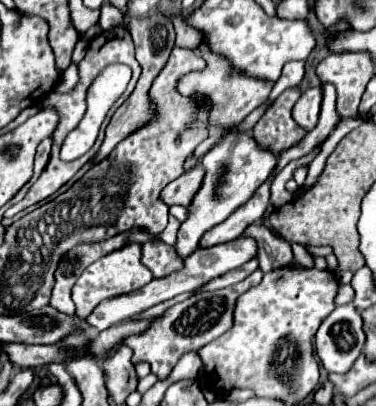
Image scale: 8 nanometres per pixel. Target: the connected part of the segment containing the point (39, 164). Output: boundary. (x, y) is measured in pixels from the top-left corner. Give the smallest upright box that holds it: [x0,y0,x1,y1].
[30,138,52,182]

